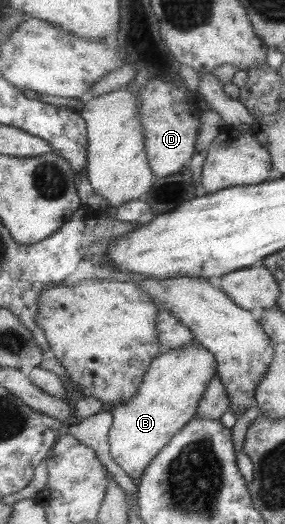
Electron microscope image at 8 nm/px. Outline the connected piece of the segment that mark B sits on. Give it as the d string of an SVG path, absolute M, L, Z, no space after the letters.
M198 342L192 347L158 356L152 362L136 396L130 401L119 402L113 406L113 424L109 434L112 459L132 478L141 478L172 438L197 416L202 397L211 381L218 375L218 369L217 359Z

